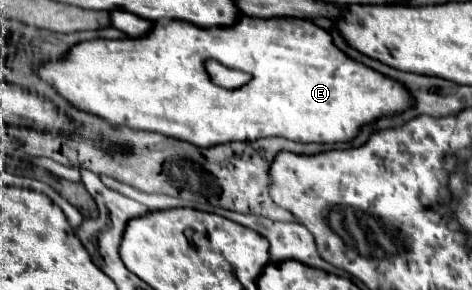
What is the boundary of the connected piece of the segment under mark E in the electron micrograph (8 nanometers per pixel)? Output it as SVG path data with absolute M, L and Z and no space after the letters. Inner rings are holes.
M241 16L235 24L231 26L219 26L219 28L199 28L195 24L189 22L181 22L181 20L157 20L151 28L151 32L147 32L141 38L121 38L121 40L87 40L87 42L79 42L73 48L69 48L69 52L61 58L61 60L51 60L41 64L37 70L37 76L47 82L49 86L53 86L57 90L57 94L61 94L71 106L75 106L77 110L89 112L93 116L103 118L105 122L109 122L111 126L129 126L133 130L147 130L147 132L157 132L169 138L177 138L201 148L209 148L215 144L225 144L225 142L235 142L235 140L259 140L259 138L267 138L267 136L283 136L295 142L347 142L351 140L359 128L363 124L367 124L369 120L375 120L377 116L383 116L385 112L403 112L405 108L409 108L409 96L405 96L405 88L401 88L401 84L393 84L393 80L385 80L383 76L377 76L377 72L373 72L371 68L365 68L363 64L357 64L355 60L349 60L349 56L345 56L339 48L335 48L335 44L331 42L331 36L321 30L319 26L311 24L309 20L301 20L301 18L249 18L249 16ZM207 58L215 58L221 64L235 68L235 70L243 70L247 74L251 74L251 82L237 88L237 90L225 90L221 86L215 86L207 72L203 62Z

